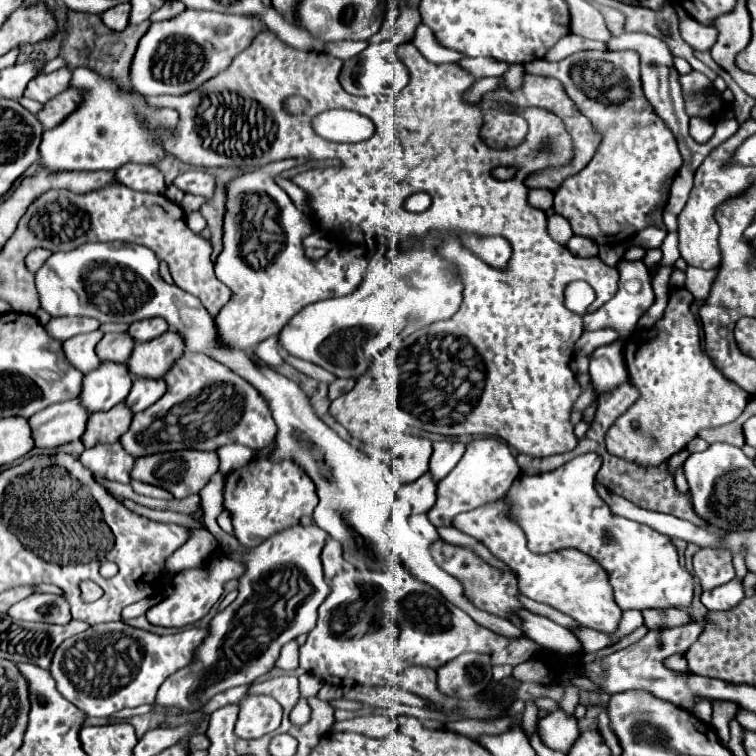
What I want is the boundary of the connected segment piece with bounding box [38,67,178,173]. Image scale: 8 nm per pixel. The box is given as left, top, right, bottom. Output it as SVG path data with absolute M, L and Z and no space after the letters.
M76 67L72 87L86 89L80 109L69 115L62 125L44 131L40 145L38 167L58 171L98 171L118 169L126 163L152 165L164 159L168 153L162 147L162 139L156 131L158 125L172 129L178 123L178 113L172 109L148 109L142 95L124 93L118 85L106 77L100 77L92 69Z

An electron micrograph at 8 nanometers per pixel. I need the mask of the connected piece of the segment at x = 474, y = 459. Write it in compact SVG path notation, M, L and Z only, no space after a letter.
M492 437L474 439L466 445L466 453L458 461L456 469L452 469L452 473L448 473L448 477L438 483L438 499L434 507L426 513L426 517L434 527L450 527L452 519L458 513L472 511L480 505L498 501L498 497L504 497L518 475L520 469L516 457L502 439Z

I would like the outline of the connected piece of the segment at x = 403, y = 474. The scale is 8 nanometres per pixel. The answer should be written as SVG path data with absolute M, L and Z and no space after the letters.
M404 435L398 443L398 453L392 459L392 469L400 477L400 483L416 481L428 471L428 459L432 455L432 441L426 437Z

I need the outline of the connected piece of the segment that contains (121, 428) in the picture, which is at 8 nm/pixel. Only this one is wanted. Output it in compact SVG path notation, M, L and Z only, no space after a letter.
M126 403L114 405L110 411L92 413L88 419L88 429L82 435L86 447L94 447L96 443L116 443L118 437L128 431L132 423L132 411L128 411Z

